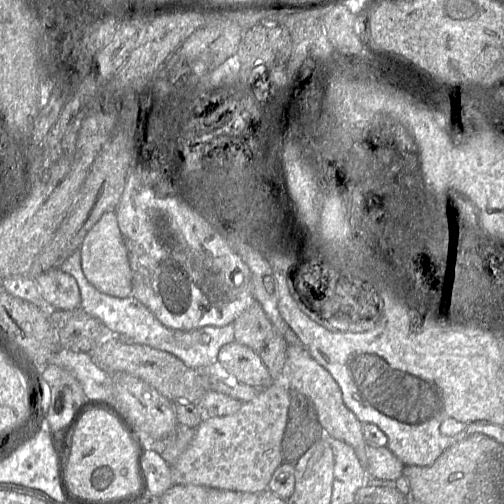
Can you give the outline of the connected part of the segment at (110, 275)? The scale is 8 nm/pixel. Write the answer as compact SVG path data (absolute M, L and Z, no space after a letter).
M114 211L104 213L88 232L80 246L80 254L83 274L98 291L117 298L132 294L132 272Z

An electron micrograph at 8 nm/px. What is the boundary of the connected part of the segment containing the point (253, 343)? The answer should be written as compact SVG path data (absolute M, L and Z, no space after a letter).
M255 300L235 319L233 324L235 342L248 346L258 353L273 328L261 305Z

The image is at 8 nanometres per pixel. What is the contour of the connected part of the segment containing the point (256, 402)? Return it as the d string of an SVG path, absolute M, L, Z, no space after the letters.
M275 381L254 399L242 402L236 413L204 418L189 446L175 463L170 464L173 484L203 485L257 494L267 490L274 472L284 463L280 441L287 425L289 406L289 388L284 381Z

